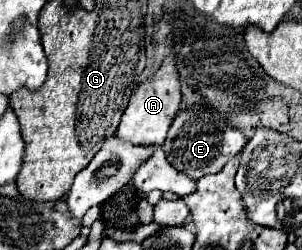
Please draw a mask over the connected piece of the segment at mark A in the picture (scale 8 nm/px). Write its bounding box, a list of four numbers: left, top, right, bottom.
[117,56,181,146]

